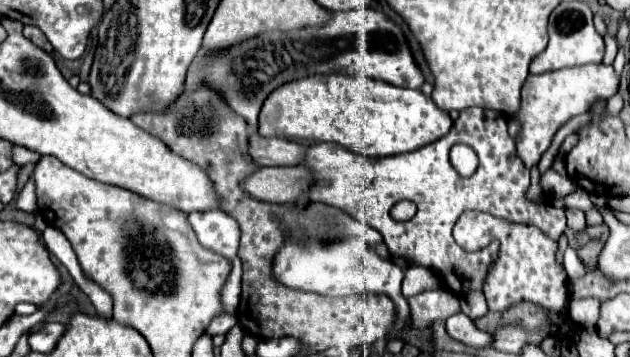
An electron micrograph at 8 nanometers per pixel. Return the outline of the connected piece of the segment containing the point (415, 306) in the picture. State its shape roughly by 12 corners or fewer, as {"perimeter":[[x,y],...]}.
{"perimeter":[[426,291],[408,299],[414,331],[460,313],[458,295]]}

